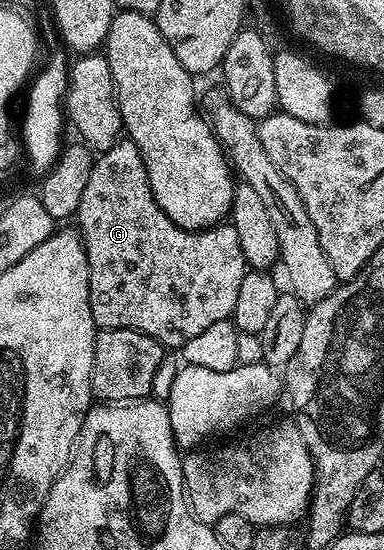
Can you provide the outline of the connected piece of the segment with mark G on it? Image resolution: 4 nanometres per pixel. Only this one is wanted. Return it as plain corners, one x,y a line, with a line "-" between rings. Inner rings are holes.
122,139
94,160
91,179
87,179
83,199
79,199
76,221
87,251
91,315
98,330
139,331
151,335
161,346
177,351
206,327
232,318
235,298
247,271
237,228
231,223
218,223
207,229
184,229
171,223
159,203
155,203
155,195
151,195
147,167
133,141

